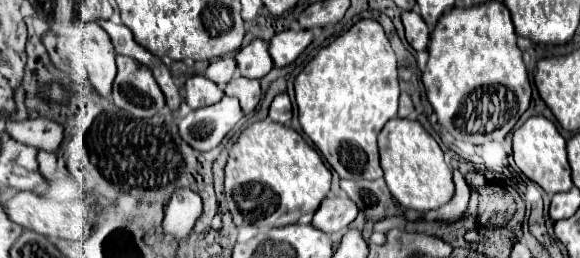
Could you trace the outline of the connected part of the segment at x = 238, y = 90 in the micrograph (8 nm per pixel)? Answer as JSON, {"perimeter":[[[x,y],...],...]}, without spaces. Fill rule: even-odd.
{"perimeter":[[[238,76],[238,78],[234,78],[230,84],[226,84],[224,92],[226,92],[228,96],[238,98],[242,110],[248,114],[248,112],[252,112],[252,110],[258,106],[262,88],[260,88],[260,80],[256,80],[256,78],[252,80],[252,78],[242,78],[242,76]]]}

